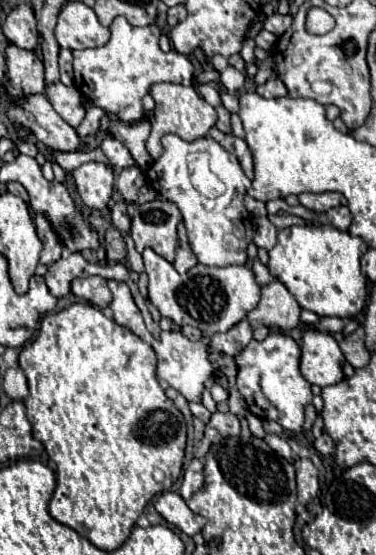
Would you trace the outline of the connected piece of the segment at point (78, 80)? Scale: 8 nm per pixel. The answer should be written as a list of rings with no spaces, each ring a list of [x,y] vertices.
[[[118,16],[110,26],[110,40],[106,46],[74,52],[74,86],[86,100],[90,100],[94,106],[106,112],[106,116],[100,122],[102,132],[108,132],[108,114],[116,114],[126,122],[138,122],[144,114],[142,98],[150,92],[152,84],[192,84],[194,62],[176,50],[170,50],[168,54],[162,52],[158,46],[158,38],[160,28],[156,24],[136,28],[130,26],[122,16]]]

